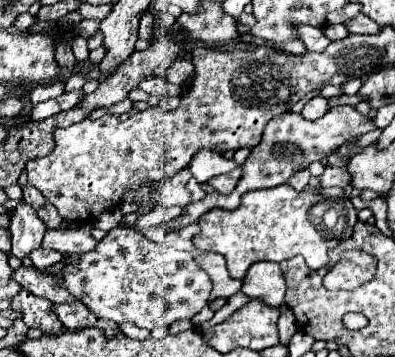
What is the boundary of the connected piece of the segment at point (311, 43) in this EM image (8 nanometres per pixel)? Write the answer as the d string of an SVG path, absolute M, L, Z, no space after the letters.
M309 25L301 27L301 41L305 43L305 47L309 51L317 51L317 53L325 51L329 47L329 43L331 43L331 39L325 37L325 33L321 29L309 27Z

